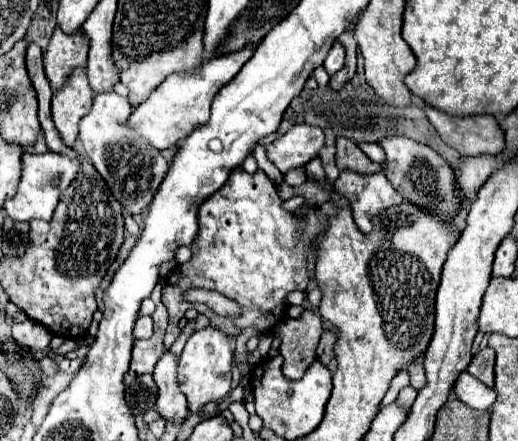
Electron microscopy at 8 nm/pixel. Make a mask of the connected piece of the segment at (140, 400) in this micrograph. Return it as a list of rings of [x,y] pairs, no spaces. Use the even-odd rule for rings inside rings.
[[[149,373],[137,377],[129,385],[127,403],[129,403],[131,409],[147,411],[147,409],[155,407],[155,401],[157,401],[157,385],[155,385],[155,381],[153,381],[153,377]]]

